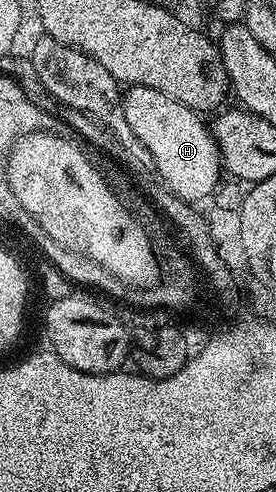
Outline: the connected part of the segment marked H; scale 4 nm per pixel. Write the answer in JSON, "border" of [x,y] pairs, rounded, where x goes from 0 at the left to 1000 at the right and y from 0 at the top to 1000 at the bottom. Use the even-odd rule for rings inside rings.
{"border":[[[475,173],[442,191],[449,242],[493,272],[493,283],[536,299],[536,315],[558,325],[551,343],[587,358],[587,368],[667,409],[743,411],[790,382],[812,360],[804,317],[775,289],[772,268],[699,222],[609,201],[594,185],[551,177]],[[746,400],[746,407],[739,407]]]}

